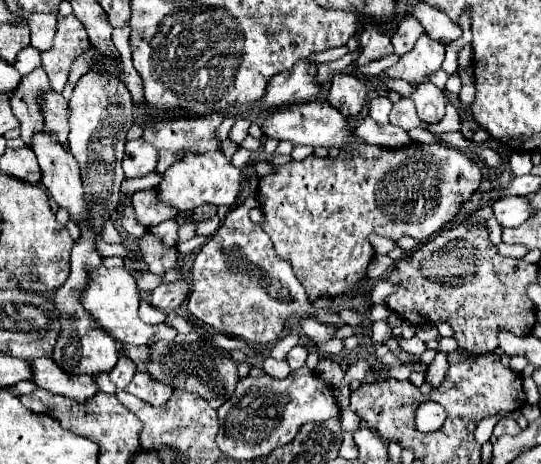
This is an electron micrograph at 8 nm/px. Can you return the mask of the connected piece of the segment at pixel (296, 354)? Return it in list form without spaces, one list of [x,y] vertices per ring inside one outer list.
[[[294,347],[290,353],[288,353],[288,357],[286,357],[286,361],[290,363],[290,369],[292,371],[296,371],[296,369],[300,369],[300,367],[304,367],[304,363],[306,363],[306,357],[308,357],[308,351],[306,351],[306,347]]]

